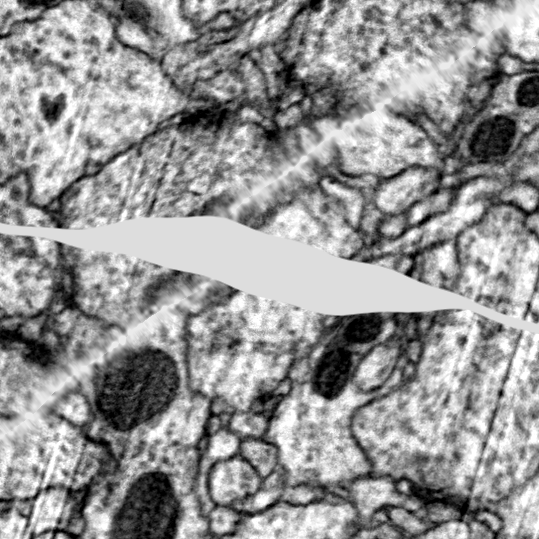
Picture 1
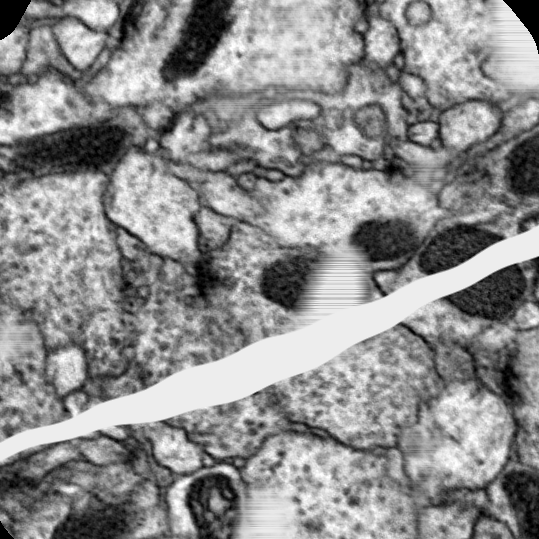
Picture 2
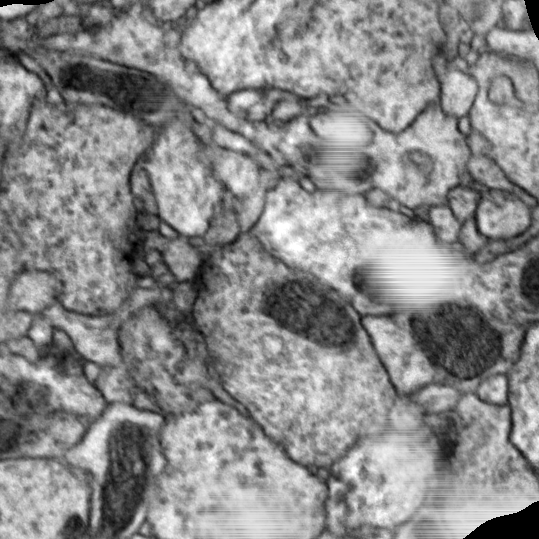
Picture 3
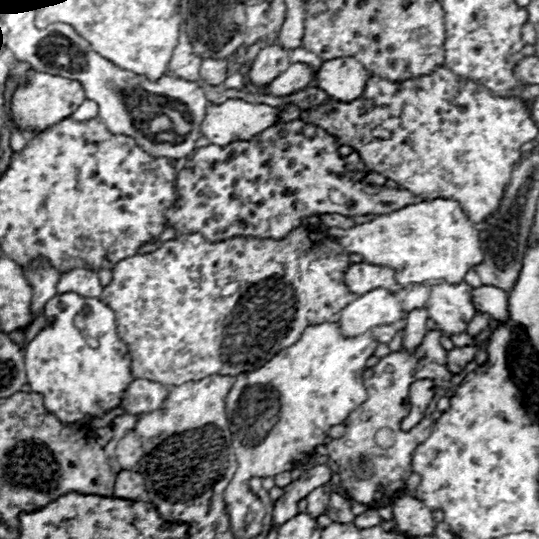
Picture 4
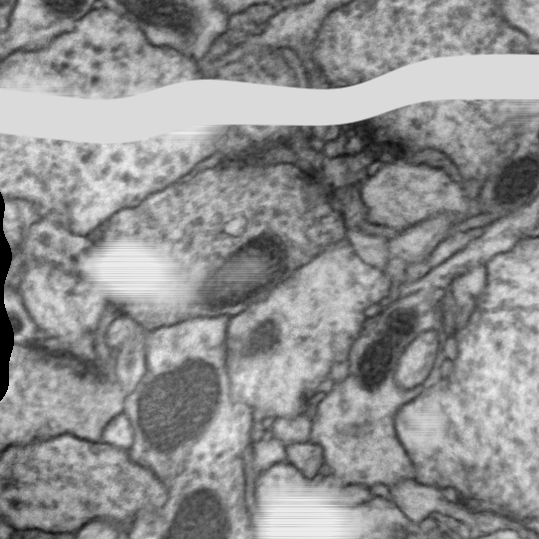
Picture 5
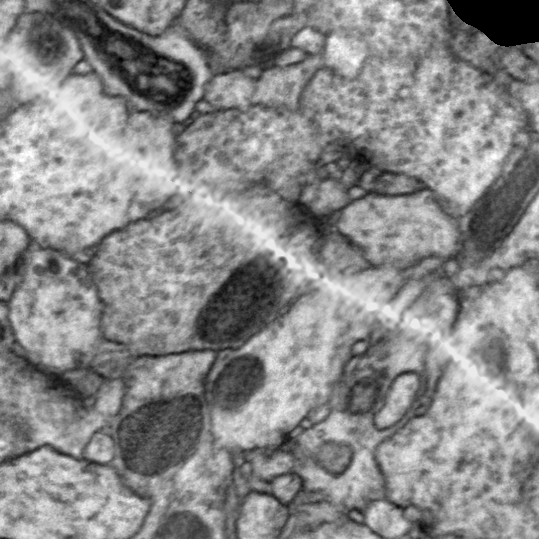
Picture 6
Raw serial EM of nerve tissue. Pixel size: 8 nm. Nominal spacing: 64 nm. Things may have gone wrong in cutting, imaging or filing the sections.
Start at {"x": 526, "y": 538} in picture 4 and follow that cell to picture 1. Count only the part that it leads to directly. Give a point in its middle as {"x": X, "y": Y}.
{"x": 455, "y": 535}

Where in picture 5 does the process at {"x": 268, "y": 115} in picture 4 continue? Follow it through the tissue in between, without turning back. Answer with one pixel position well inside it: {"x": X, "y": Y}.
{"x": 238, "y": 22}

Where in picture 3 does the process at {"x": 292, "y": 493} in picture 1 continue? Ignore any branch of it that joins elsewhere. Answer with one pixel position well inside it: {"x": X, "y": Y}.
{"x": 478, "y": 145}

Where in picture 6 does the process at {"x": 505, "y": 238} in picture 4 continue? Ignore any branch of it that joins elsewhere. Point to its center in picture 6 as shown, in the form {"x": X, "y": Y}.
{"x": 488, "y": 226}

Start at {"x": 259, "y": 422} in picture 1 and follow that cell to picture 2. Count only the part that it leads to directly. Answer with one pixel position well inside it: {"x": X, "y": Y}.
{"x": 423, "y": 157}

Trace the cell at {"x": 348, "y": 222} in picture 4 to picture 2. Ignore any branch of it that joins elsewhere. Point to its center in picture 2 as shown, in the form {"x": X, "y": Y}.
{"x": 188, "y": 285}

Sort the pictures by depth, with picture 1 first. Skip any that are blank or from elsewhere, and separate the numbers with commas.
1, 5, 3, 6, 2, 4

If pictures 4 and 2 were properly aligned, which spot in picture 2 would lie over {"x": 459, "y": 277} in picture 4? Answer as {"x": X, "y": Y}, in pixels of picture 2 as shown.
{"x": 159, "y": 152}

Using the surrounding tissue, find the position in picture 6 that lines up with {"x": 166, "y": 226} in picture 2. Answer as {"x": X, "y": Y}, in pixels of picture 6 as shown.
{"x": 378, "y": 225}

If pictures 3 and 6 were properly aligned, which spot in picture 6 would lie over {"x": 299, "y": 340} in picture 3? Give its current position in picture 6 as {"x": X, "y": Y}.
{"x": 215, "y": 285}

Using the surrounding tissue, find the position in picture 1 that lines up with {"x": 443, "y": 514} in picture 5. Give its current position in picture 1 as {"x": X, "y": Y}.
{"x": 394, "y": 506}

